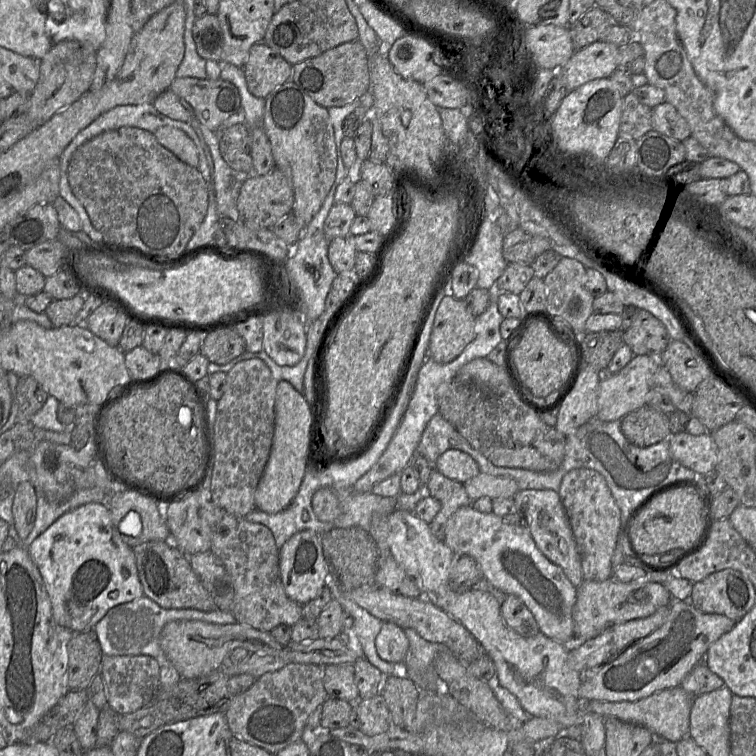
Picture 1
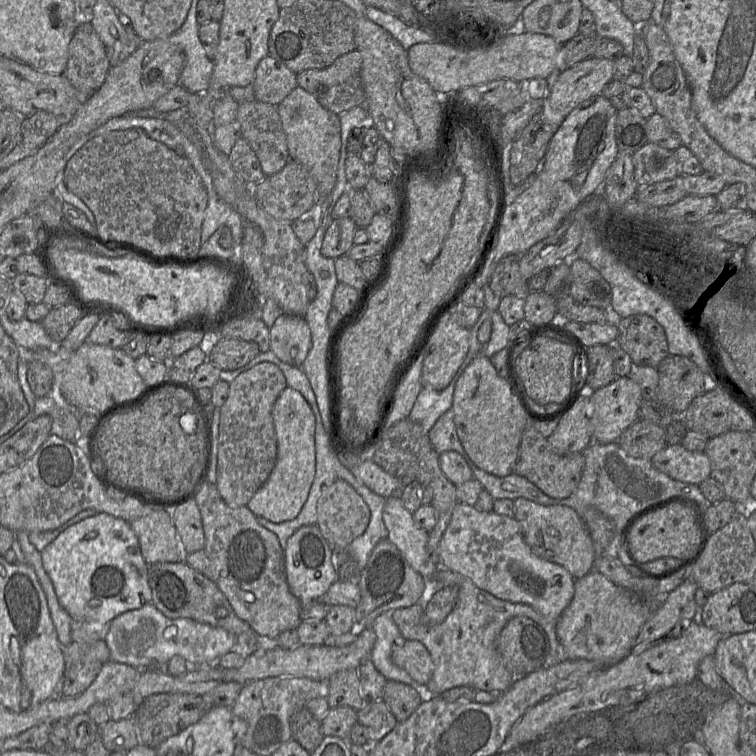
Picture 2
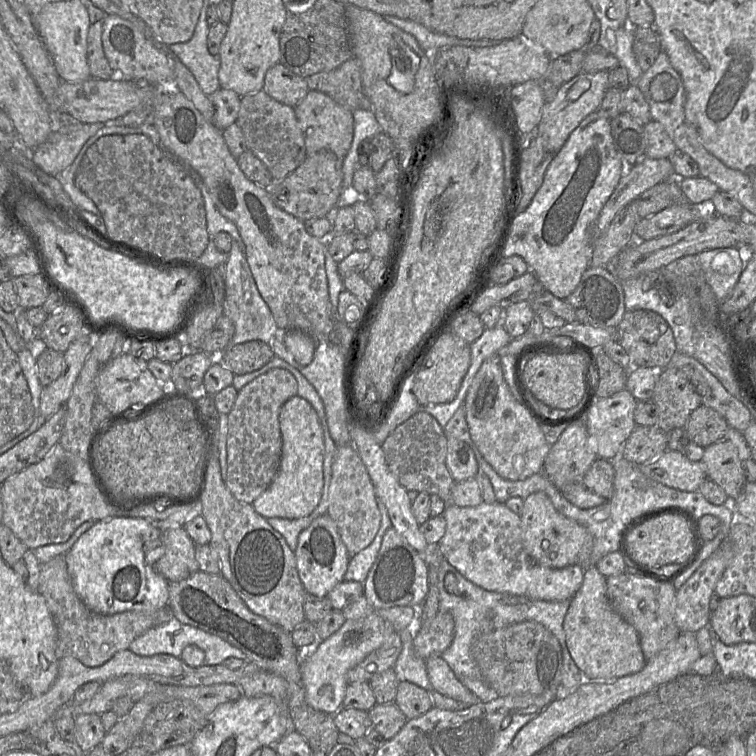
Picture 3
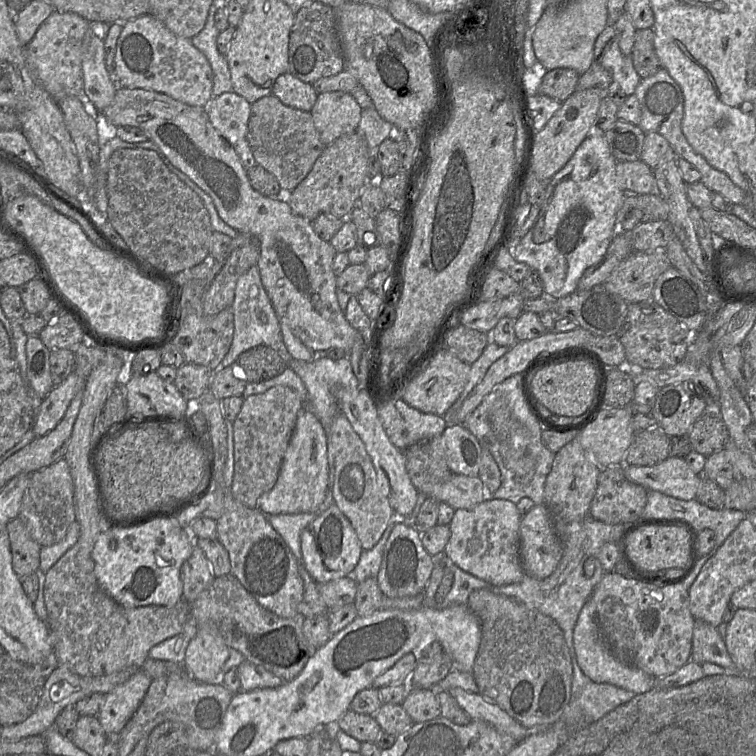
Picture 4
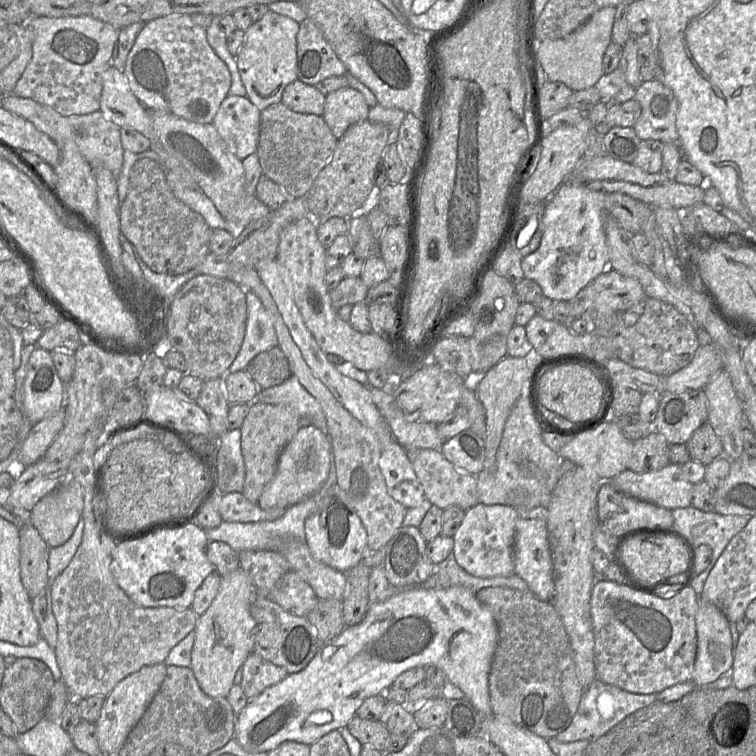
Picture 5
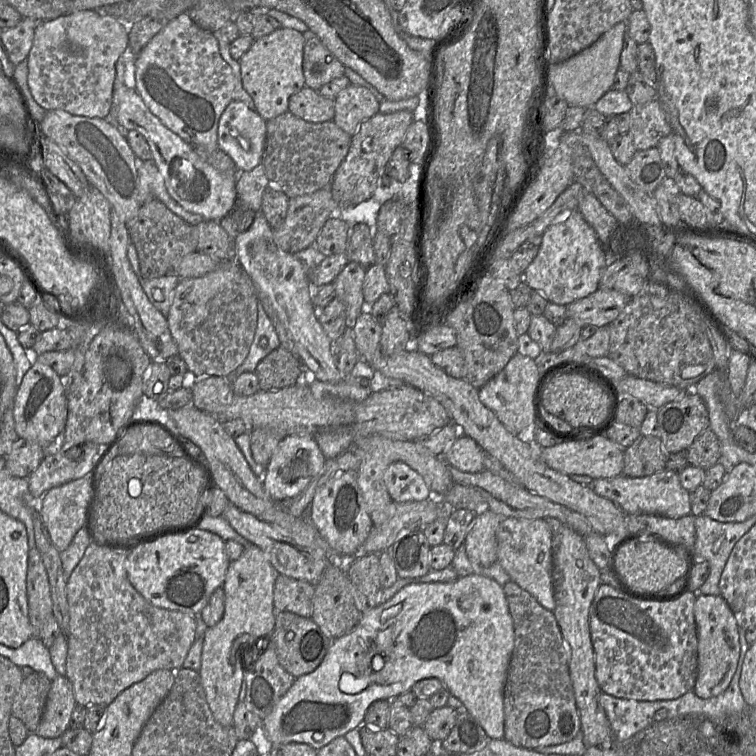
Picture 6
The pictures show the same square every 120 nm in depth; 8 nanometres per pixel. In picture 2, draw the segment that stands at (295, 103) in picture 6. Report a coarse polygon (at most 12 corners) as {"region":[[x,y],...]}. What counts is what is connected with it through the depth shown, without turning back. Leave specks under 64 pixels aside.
{"region":[[268,55],[251,85],[277,106],[298,86],[297,73]]}

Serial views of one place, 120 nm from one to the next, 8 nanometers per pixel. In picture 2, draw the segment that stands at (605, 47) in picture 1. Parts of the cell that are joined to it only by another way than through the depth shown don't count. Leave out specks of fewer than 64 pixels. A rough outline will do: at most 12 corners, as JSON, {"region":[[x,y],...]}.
{"region":[[590,57],[564,67],[540,110],[560,125],[602,93],[614,60]]}

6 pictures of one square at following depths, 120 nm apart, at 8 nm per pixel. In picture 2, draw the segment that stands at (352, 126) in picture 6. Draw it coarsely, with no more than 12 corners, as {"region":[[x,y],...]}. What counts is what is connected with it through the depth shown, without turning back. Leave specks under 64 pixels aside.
{"region":[[297,86],[277,105],[291,160],[317,184],[336,183],[337,114]]}

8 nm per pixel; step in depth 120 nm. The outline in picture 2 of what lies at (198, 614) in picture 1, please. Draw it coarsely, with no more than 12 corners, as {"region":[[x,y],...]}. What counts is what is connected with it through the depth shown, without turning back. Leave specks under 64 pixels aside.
{"region":[[152,603],[115,617],[110,661],[216,666],[236,638]]}

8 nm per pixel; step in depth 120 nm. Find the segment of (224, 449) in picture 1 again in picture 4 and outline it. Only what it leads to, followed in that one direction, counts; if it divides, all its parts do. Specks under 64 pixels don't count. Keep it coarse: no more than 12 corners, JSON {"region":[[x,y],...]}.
{"region":[[286,386],[244,399],[230,489],[275,485],[303,403]]}

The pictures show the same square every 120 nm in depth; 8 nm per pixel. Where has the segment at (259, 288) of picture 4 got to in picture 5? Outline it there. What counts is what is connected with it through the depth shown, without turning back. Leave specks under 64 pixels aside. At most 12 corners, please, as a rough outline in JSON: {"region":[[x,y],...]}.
{"region":[[246,291],[245,335],[229,373],[279,346],[273,319]]}

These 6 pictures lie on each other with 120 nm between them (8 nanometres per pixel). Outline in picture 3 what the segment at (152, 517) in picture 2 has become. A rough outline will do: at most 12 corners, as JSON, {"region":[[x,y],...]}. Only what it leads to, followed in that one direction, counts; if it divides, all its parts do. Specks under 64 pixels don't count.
{"region":[[184,528],[161,532],[165,552],[155,570],[168,582],[199,571]]}

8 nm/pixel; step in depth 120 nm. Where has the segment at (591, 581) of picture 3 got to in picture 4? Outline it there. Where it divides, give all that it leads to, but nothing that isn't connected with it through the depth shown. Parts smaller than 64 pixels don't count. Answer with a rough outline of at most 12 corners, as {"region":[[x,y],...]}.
{"region":[[588,598],[574,627],[579,667],[593,682],[635,694],[656,677],[616,655]]}

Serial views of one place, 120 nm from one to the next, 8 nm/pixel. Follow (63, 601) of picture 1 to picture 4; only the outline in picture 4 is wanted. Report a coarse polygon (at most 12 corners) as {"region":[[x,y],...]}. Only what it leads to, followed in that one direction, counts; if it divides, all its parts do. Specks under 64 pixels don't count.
{"region":[[190,526],[105,527],[98,584],[124,607],[176,605]]}

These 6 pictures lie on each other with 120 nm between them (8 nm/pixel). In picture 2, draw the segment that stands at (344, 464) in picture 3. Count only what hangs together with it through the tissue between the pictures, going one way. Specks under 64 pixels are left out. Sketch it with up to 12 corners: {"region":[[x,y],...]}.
{"region":[[344,480],[317,501],[317,526],[333,553],[365,532],[370,509]]}

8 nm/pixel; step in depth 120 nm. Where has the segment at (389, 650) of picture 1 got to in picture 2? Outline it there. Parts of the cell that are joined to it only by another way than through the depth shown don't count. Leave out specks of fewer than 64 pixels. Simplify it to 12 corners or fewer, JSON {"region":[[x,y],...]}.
{"region":[[418,641],[393,644],[391,660],[418,684],[432,677],[431,656]]}

